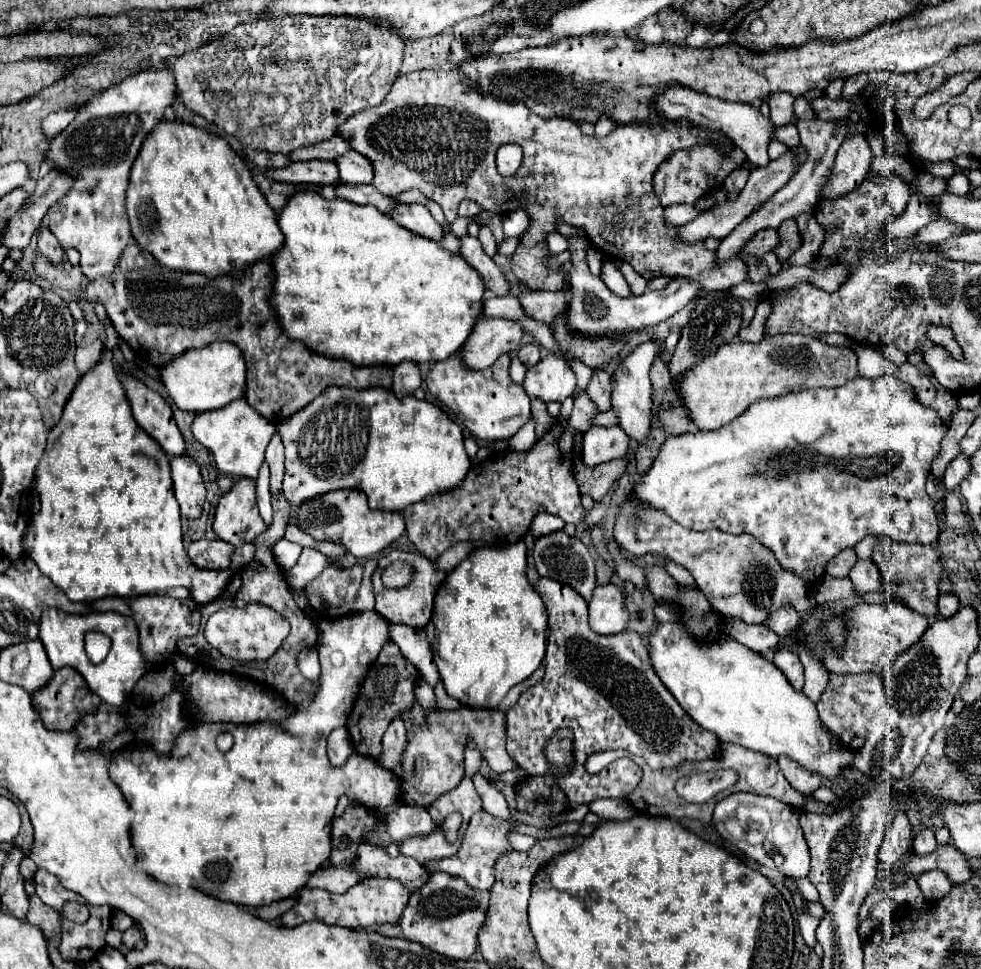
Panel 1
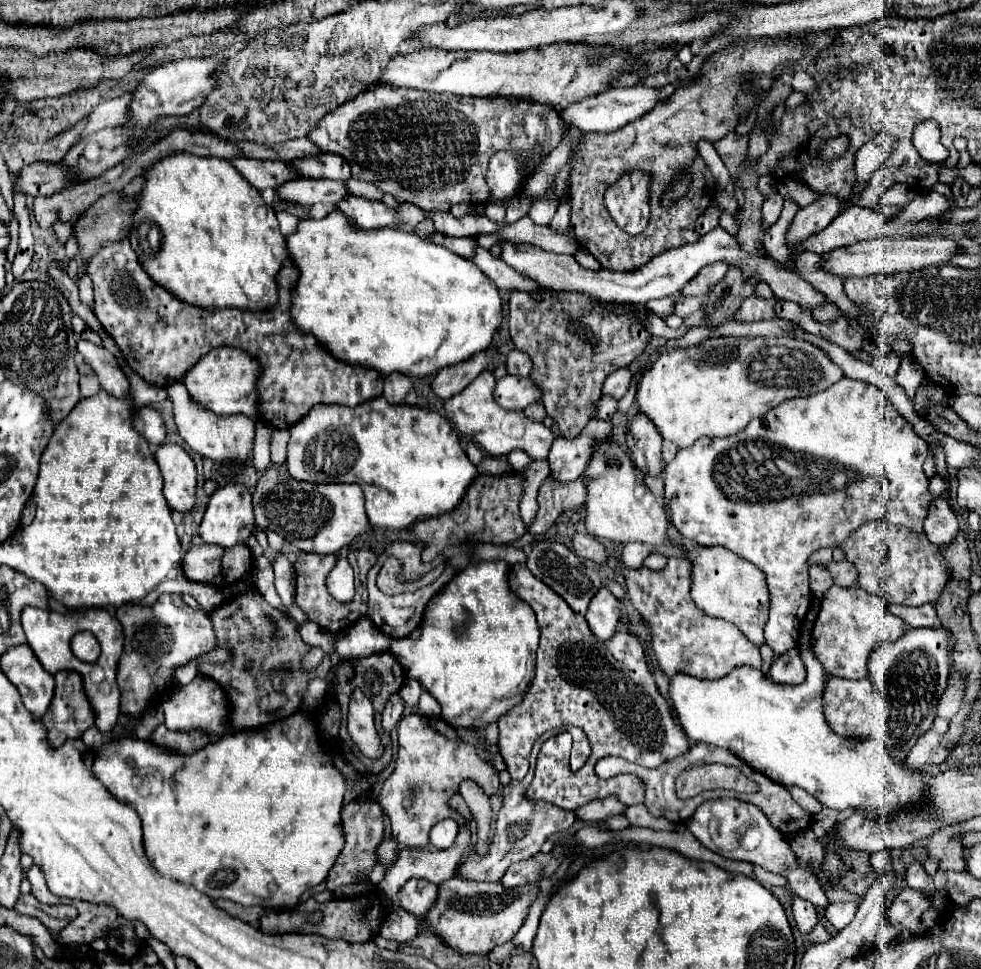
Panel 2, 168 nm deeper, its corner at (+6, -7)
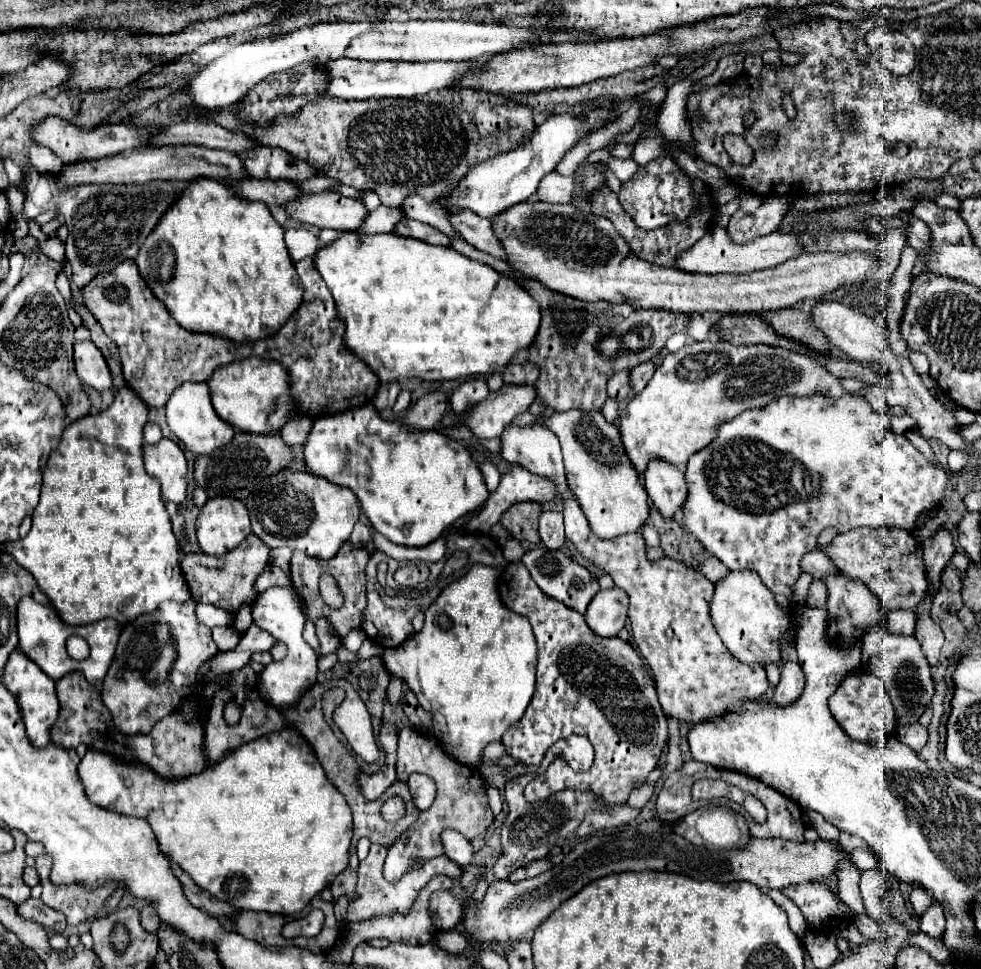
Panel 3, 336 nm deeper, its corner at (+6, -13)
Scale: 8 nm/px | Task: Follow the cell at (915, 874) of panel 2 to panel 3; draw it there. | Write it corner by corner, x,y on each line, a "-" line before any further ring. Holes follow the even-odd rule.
938,904
930,906
922,918
920,918
920,930
930,936
930,938
942,938
942,930
944,930
944,912

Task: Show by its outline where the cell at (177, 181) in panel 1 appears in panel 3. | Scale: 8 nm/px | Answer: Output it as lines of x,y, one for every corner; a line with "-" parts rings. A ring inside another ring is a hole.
208,178
188,184
174,208
162,216
154,232
142,244
136,266
154,296
166,304
182,328
226,336
234,342
256,342
262,336
274,336
274,332
278,332
278,328
282,328
282,324
298,308
304,294
302,282
284,244
284,228
272,218
268,206
258,202
242,202
240,198
232,196
232,192
222,186
222,182
-
160,242
170,244
174,252
172,278
168,280
162,280
158,274
158,262
154,260
154,250

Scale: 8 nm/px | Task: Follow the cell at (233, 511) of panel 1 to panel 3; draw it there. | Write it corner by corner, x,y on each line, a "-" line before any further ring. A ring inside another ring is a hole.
226,496
208,500
196,520
196,532
204,554
224,556
250,534
246,506
240,500

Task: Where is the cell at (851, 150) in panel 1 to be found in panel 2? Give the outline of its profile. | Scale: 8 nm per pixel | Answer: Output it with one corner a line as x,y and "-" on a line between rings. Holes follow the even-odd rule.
820,194
816,202
798,210
786,238
790,238
790,242
798,242
814,232
820,232
840,214
840,210
842,202
836,194

